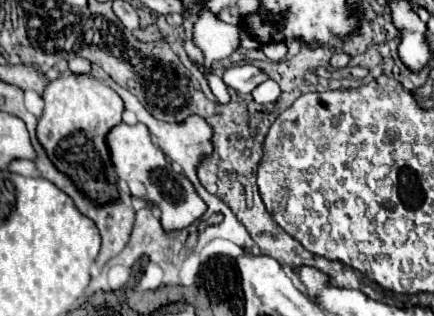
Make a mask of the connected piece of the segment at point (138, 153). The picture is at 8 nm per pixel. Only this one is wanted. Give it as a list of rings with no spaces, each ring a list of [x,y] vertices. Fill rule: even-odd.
[[[120,123],[108,133],[108,147],[112,151],[112,165],[122,181],[128,183],[130,191],[134,197],[144,199],[146,203],[154,205],[160,211],[160,223],[166,233],[172,231],[182,231],[202,219],[206,213],[206,203],[202,197],[196,193],[192,183],[184,175],[176,175],[166,161],[164,153],[152,143],[152,135],[148,129],[138,123],[138,125],[126,125]]]

